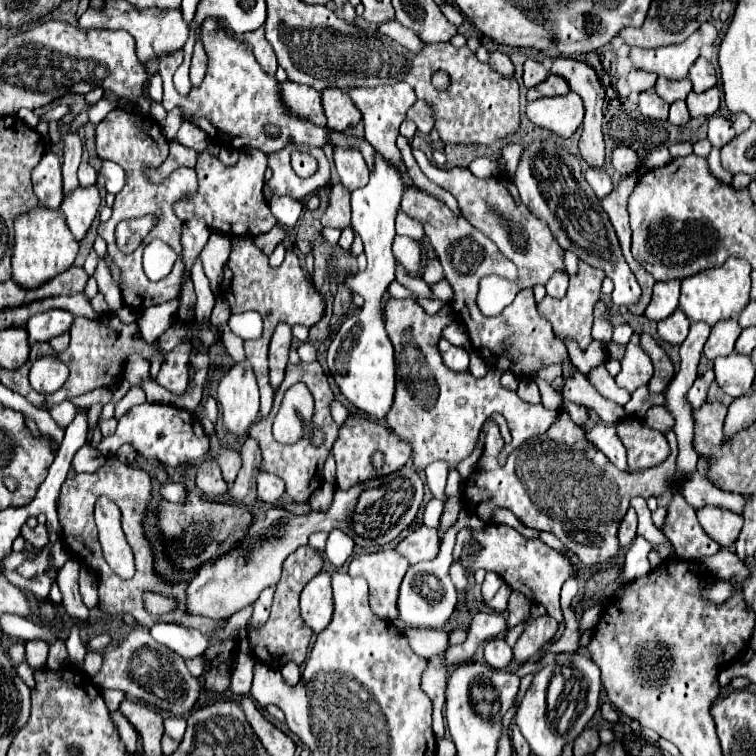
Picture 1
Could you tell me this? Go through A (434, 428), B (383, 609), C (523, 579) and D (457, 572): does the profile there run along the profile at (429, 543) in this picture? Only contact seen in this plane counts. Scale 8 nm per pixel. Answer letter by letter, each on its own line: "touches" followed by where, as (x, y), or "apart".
A: apart
B: touches (403, 555)
C: apart
D: apart

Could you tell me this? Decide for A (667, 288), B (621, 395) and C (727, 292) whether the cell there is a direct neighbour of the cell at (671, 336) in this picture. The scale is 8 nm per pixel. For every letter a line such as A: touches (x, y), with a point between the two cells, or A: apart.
A: touches (667, 316)
B: apart
C: touches (684, 313)

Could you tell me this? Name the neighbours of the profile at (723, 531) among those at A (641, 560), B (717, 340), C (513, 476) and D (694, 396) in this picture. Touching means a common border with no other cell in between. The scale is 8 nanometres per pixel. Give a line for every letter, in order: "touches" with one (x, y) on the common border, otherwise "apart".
A: apart
B: apart
C: touches (720, 507)
D: apart

